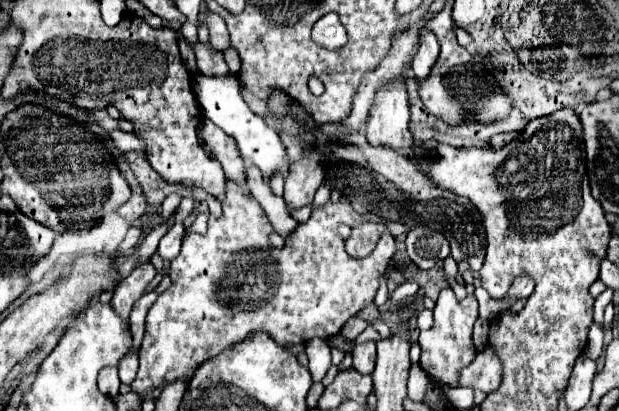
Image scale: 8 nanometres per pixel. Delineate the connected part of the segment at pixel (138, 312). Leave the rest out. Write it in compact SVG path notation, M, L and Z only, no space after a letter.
M149 292L145 296L141 296L133 310L131 310L131 316L129 316L129 322L131 322L131 332L133 332L133 348L131 352L137 352L137 348L141 346L141 340L143 340L143 332L145 332L145 316L147 316L147 308L155 302L157 298L157 292Z

